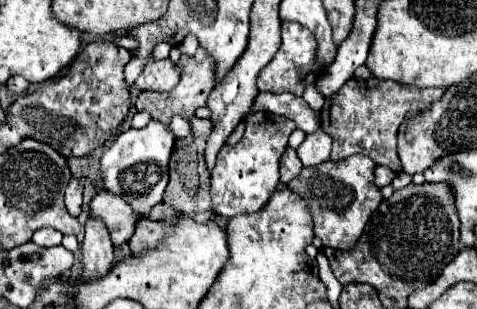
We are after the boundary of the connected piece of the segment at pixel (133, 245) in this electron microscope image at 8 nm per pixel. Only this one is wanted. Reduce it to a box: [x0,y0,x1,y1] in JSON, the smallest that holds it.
[128,218,166,254]

